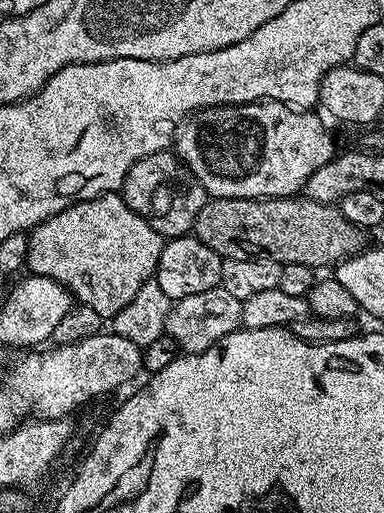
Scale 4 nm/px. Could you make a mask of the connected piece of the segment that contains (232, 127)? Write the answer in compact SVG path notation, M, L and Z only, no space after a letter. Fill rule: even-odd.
M256 100L254 104L224 104L221 108L203 108L192 118L186 119L180 125L175 136L175 155L189 167L191 174L202 186L206 193L213 198L227 198L228 200L263 200L266 198L276 198L278 196L292 196L300 193L305 187L307 178L319 170L328 160L332 160L335 155L333 149L333 136L325 129L325 124L314 113L309 110L298 110L287 104L280 104L277 100Z

